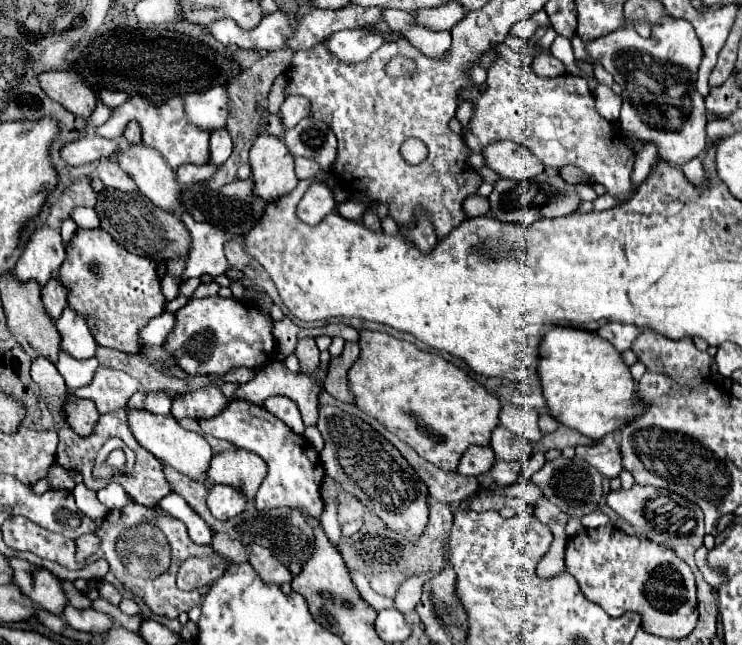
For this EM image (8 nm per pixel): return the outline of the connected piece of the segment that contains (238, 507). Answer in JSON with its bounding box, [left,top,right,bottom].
[208,486,248,520]

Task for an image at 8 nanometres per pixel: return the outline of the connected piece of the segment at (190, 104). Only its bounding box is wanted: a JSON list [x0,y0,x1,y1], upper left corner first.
[184,84,230,132]

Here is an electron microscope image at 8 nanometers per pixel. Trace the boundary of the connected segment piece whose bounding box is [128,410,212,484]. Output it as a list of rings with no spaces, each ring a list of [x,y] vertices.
[[[128,410],[128,422],[130,422],[130,428],[132,428],[136,440],[146,450],[150,450],[158,460],[176,468],[178,472],[186,474],[188,478],[192,478],[196,482],[208,484],[206,472],[208,472],[208,464],[212,460],[212,448],[204,440],[204,436],[200,436],[196,432],[188,432],[172,416],[156,416],[146,410]]]

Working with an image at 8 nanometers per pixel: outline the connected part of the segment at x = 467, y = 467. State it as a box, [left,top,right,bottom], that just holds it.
[458,446,496,476]

